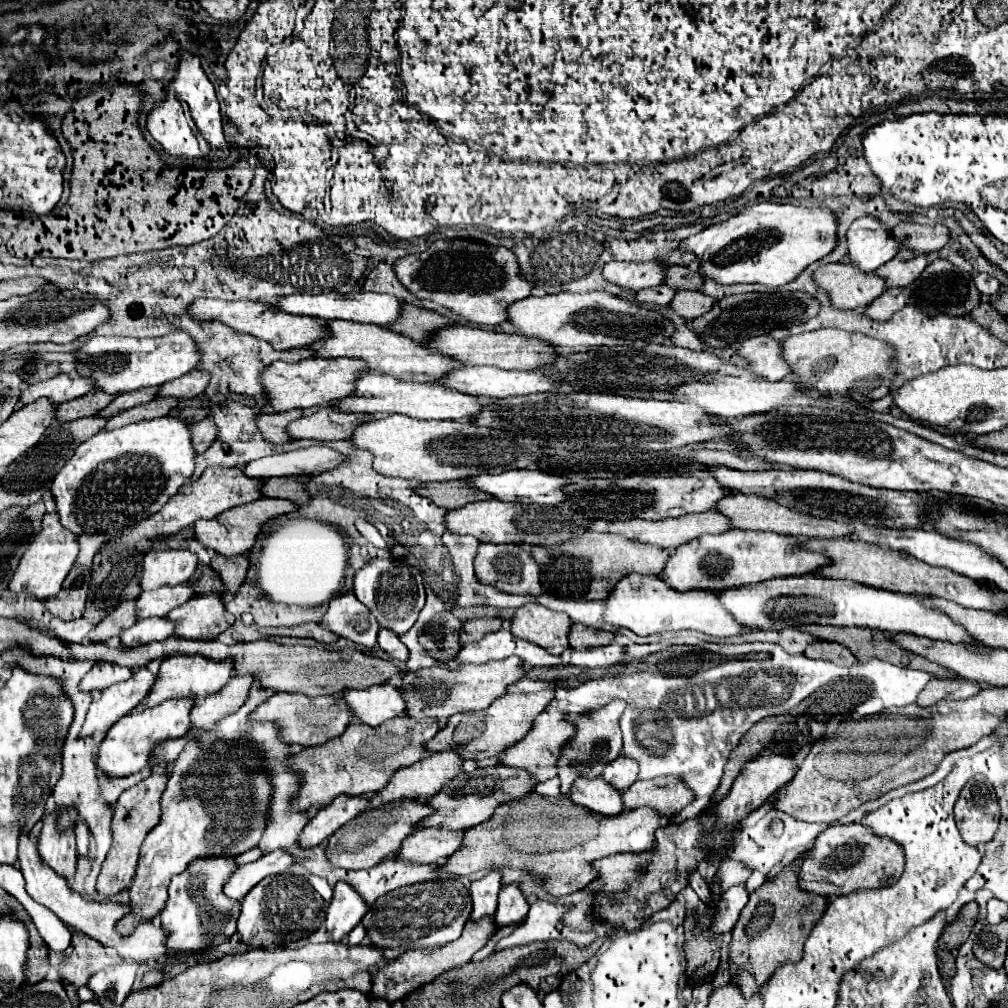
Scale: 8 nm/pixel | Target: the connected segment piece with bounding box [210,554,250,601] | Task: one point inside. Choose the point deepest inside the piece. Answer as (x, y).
(233, 570)

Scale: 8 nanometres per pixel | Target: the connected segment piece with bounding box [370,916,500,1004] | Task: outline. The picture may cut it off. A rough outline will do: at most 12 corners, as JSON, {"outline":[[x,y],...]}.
{"outline":[[468,920],[458,940],[408,950],[372,968],[372,996],[390,1004],[458,968],[500,930]]}

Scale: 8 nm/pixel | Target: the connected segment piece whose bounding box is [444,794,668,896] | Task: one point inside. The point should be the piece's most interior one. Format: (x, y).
(558, 840)

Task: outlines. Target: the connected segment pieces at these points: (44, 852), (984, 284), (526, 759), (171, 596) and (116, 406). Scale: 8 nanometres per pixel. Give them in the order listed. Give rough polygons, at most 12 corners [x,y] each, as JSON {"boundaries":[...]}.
{"boundaries":[[[58,808],[38,832],[42,860],[64,878],[76,872],[74,826],[60,830]],[[990,274],[974,276],[976,288],[992,296],[1000,282]],[[548,708],[502,764],[536,782],[558,776],[560,750],[576,734],[566,712]],[[184,582],[144,590],[138,618],[166,616],[194,596]],[[158,386],[124,392],[100,412],[112,418],[156,398]]]}

